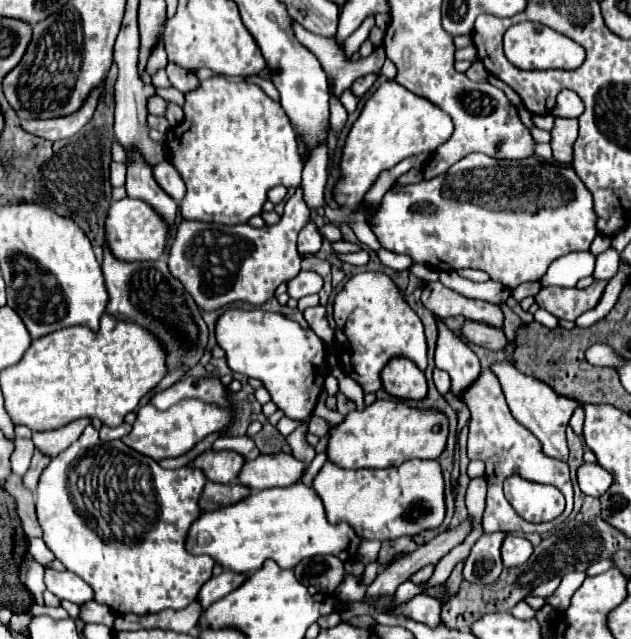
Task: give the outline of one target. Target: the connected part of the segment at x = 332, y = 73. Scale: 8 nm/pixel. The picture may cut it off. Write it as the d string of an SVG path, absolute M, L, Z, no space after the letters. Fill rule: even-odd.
M294 23L294 35L322 63L322 69L326 71L328 79L332 81L330 95L334 95L334 97L340 97L358 77L368 75L368 73L380 73L380 69L386 61L384 47L376 47L374 53L366 59L350 61L346 57L344 49L338 45L336 37L322 37L322 35L310 33L308 29L304 29L298 23Z

